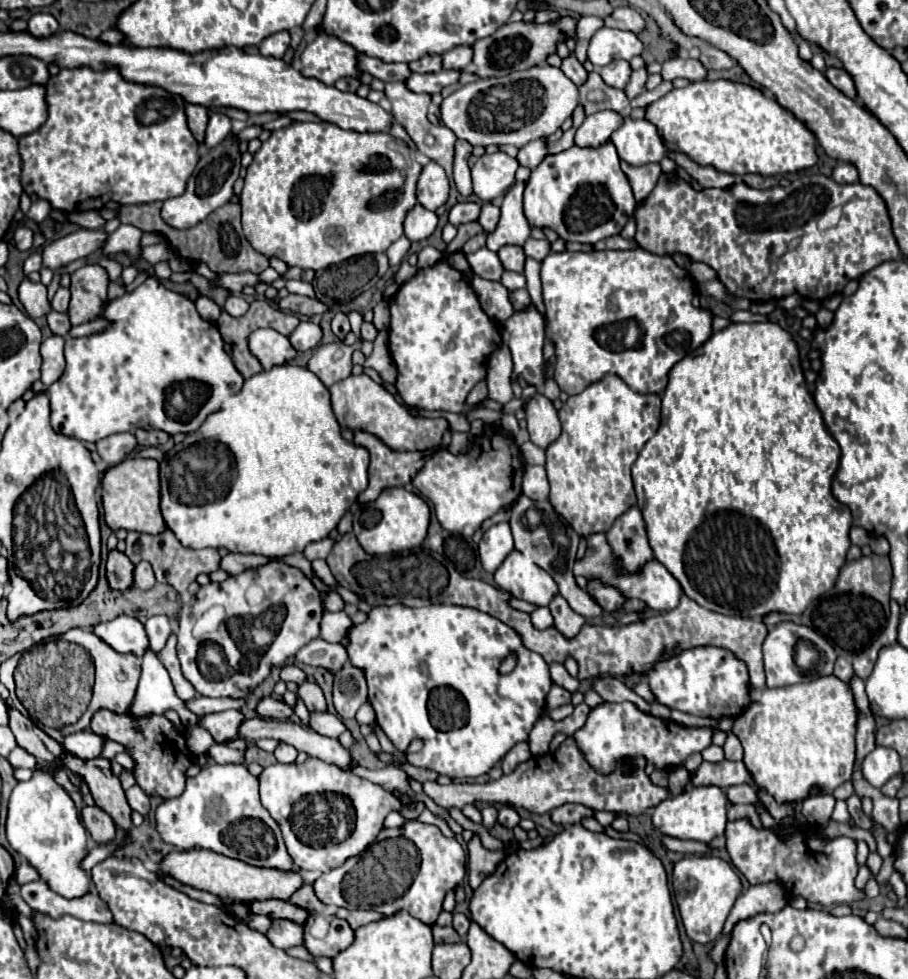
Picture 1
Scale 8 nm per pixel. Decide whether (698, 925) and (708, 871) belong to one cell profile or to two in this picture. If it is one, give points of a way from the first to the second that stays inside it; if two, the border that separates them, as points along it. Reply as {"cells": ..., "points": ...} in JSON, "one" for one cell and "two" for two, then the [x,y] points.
{"cells":"one","points":[[698,907]]}

